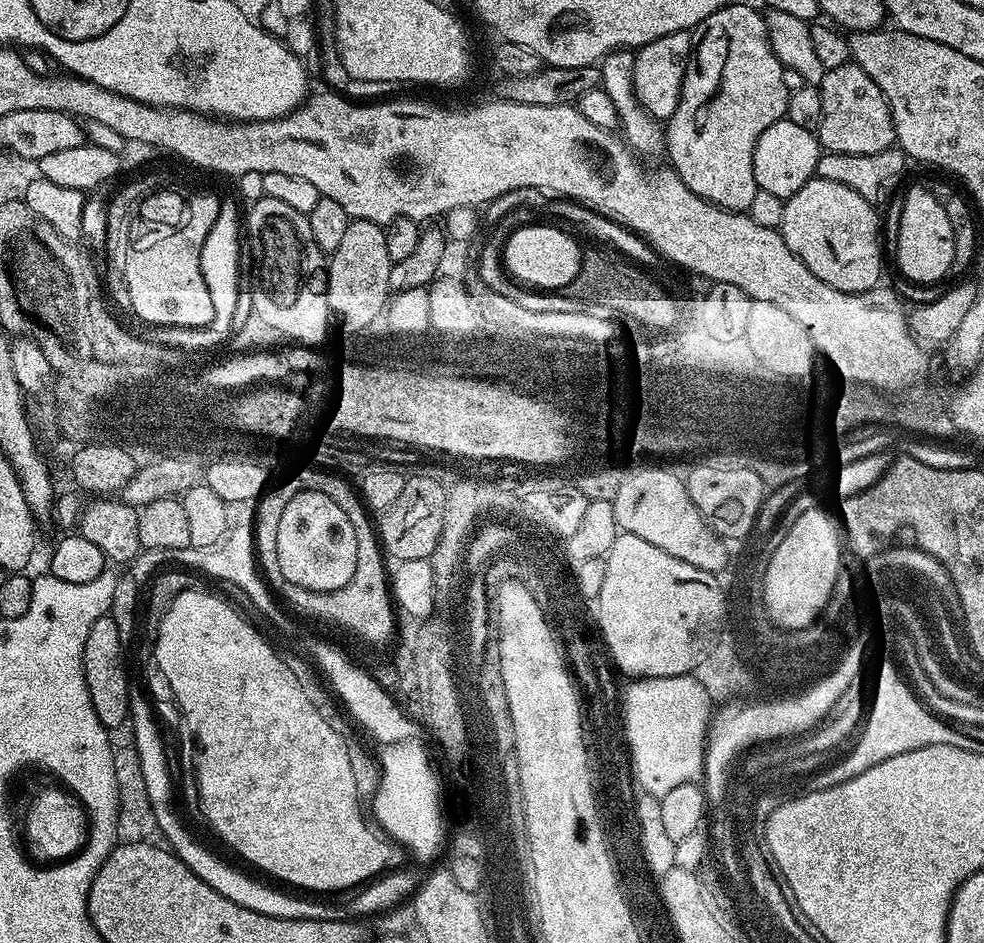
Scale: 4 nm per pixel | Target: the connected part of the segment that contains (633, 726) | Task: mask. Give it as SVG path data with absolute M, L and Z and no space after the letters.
M689 674L686 676L649 676L647 678L640 678L631 681L632 692L629 692L628 702L628 724L629 724L629 736L632 739L632 748L635 749L635 753L632 756L630 763L631 774L634 777L635 783L639 785L643 791L649 796L655 796L657 798L670 794L670 790L674 790L674 786L682 786L683 784L691 784L701 779L704 770L704 753L705 753L705 740L708 738L708 729L713 723L712 718L712 700L708 697L708 692L702 685L696 681L695 675Z

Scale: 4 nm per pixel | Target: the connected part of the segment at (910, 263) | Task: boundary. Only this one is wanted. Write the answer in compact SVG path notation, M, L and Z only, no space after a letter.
M912 188L903 193L904 205L902 206L902 218L898 226L898 238L896 239L896 254L894 263L900 267L900 272L908 280L916 284L932 284L940 280L944 275L952 272L954 262L954 226L950 226L948 210L943 199L939 200L928 188Z

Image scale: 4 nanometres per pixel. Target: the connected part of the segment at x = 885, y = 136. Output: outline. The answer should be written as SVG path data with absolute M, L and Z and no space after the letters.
M854 62L827 69L818 87L822 98L822 118L818 129L821 149L838 154L878 154L878 150L886 150L896 144L896 131L888 100L882 90L878 90L870 74L866 74L866 70L862 70Z

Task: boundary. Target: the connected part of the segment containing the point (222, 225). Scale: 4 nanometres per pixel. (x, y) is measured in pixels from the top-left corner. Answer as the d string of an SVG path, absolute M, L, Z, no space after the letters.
M226 198L217 207L214 224L207 232L200 253L202 276L210 291L210 302L213 303L215 316L207 329L184 329L182 327L168 327L164 324L141 323L136 330L137 335L144 341L157 343L169 347L208 348L218 343L224 335L227 337L233 329L235 316L240 298L240 244L242 248L242 224L238 222L238 204L232 198Z

